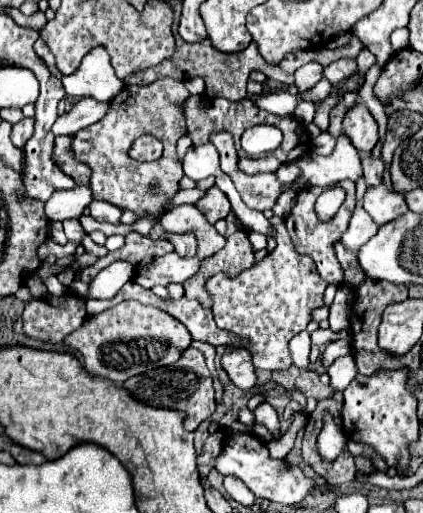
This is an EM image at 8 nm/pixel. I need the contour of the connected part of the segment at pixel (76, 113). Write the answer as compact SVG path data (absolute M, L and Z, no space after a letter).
M82 98L78 100L70 112L64 112L58 116L58 120L52 126L54 136L72 136L78 130L90 126L92 122L98 122L108 112L108 102L96 102L94 98Z

